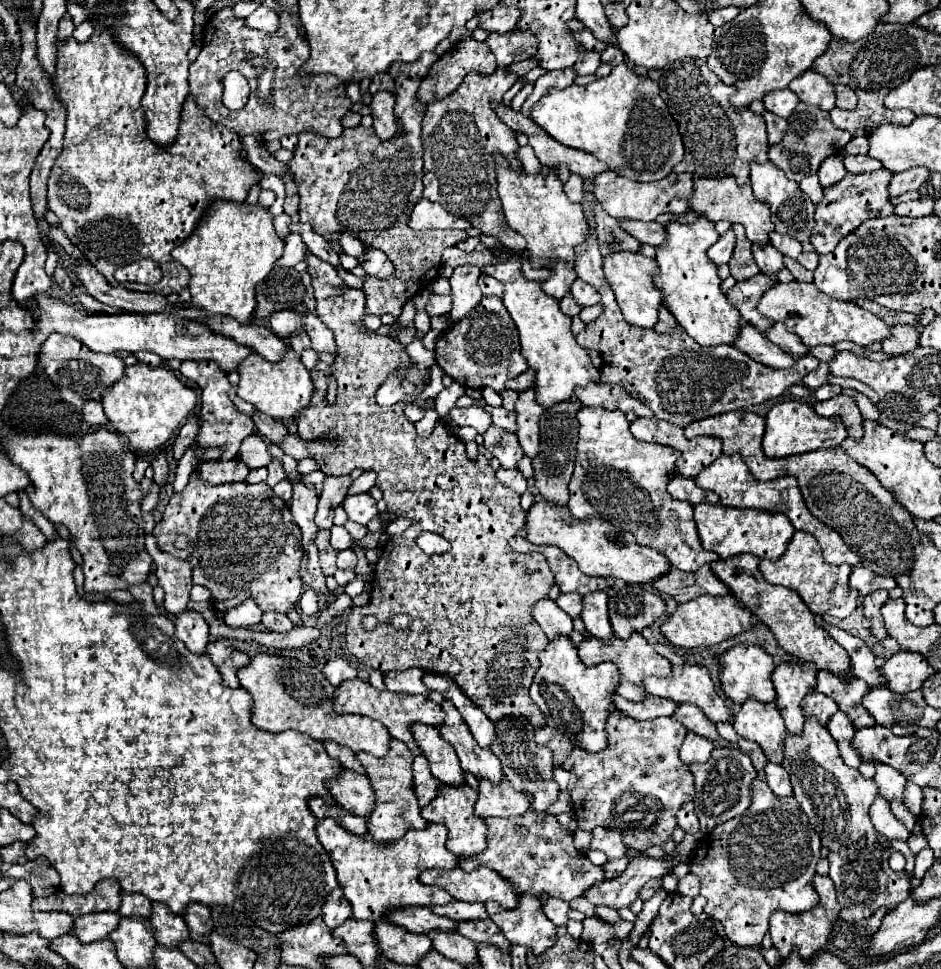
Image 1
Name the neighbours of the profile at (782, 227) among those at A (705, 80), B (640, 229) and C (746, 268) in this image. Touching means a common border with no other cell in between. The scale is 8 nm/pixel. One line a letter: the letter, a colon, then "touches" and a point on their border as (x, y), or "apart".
A: touches (752, 164)
B: apart
C: apart

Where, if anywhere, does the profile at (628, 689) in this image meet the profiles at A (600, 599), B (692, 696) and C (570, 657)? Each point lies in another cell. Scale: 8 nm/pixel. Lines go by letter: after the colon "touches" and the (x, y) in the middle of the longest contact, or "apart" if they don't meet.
A: touches (602, 640)
B: touches (657, 676)
C: touches (601, 663)

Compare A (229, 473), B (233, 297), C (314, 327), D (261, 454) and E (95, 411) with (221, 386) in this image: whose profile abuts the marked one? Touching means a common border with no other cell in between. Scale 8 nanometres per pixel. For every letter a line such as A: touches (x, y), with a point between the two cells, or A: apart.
A: touches (227, 460)
B: apart
C: apart
D: touches (242, 442)
E: apart

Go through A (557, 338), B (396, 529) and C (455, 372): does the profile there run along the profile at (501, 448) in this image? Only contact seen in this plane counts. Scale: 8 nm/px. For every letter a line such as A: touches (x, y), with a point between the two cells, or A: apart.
A: apart
B: apart
C: apart

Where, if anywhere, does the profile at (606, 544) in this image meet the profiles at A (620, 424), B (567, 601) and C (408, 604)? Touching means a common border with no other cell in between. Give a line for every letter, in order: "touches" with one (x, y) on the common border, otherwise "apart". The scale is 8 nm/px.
A: touches (624, 531)
B: apart
C: touches (525, 522)

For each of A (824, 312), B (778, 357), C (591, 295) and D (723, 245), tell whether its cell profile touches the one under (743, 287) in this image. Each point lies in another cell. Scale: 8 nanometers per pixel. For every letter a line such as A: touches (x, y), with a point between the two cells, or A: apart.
A: touches (760, 312)
B: touches (754, 327)
C: apart
D: apart

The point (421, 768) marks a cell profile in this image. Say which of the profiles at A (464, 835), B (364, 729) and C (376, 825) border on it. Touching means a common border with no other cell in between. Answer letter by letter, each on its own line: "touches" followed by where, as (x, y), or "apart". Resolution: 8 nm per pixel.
A: touches (435, 797)
B: apart
C: touches (412, 783)

